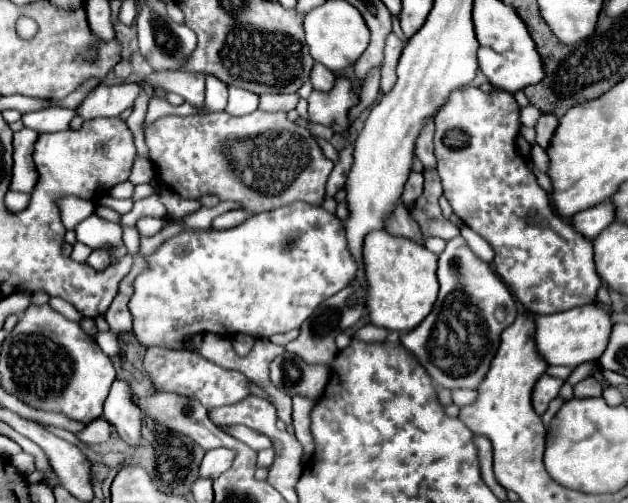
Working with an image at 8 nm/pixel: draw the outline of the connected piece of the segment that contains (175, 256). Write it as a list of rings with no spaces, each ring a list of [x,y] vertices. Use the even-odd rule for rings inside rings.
[[[294,201],[290,205],[284,205],[284,207],[278,207],[278,209],[272,209],[272,211],[250,215],[242,225],[232,227],[232,229],[224,229],[224,231],[214,231],[214,229],[184,231],[184,233],[164,241],[162,247],[148,257],[148,271],[138,275],[138,279],[134,283],[134,295],[130,299],[130,313],[134,317],[132,331],[134,331],[138,343],[144,349],[148,349],[150,345],[160,345],[160,347],[168,347],[168,349],[182,349],[184,341],[188,337],[196,335],[196,333],[216,333],[216,335],[222,335],[222,337],[234,337],[238,333],[248,333],[252,337],[266,339],[266,337],[276,335],[276,333],[286,333],[286,331],[298,329],[326,297],[332,297],[334,293],[338,293],[340,289],[350,285],[354,281],[356,273],[358,273],[358,261],[354,259],[352,251],[348,249],[344,223],[334,213],[326,211],[324,207],[310,205],[306,201]]]

